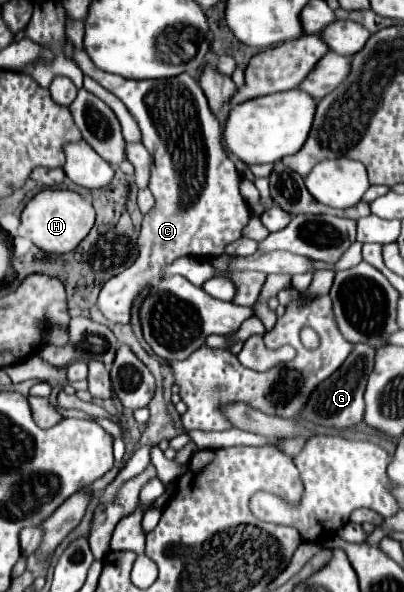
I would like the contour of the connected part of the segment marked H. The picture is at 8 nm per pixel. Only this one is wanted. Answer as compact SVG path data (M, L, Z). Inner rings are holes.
M44 189L36 193L22 209L18 235L28 237L36 247L40 247L46 253L68 253L82 241L82 237L86 237L92 225L94 207L88 201L84 201L78 193L68 189Z

